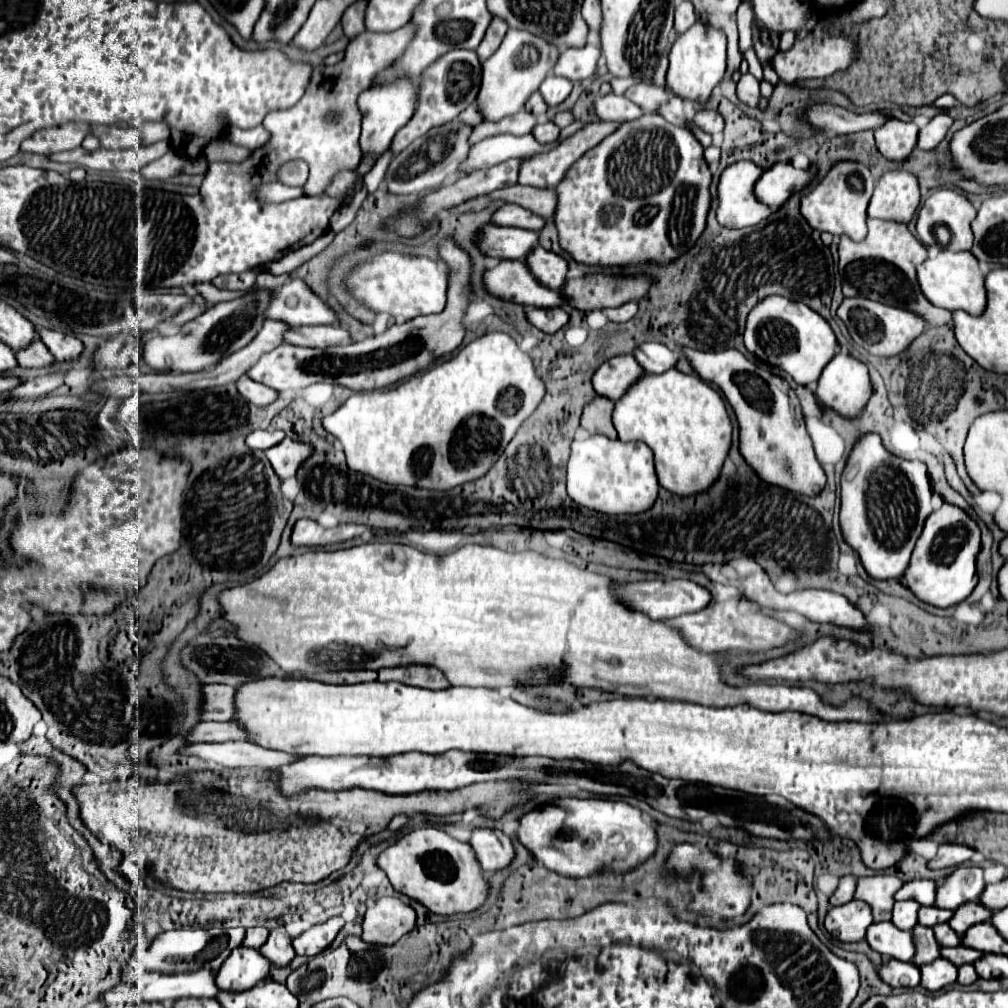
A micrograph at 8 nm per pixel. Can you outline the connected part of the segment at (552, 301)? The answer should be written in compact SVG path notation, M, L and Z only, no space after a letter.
M501 261L483 273L483 287L505 301L523 307L565 307L559 291L551 291L535 281L525 261Z

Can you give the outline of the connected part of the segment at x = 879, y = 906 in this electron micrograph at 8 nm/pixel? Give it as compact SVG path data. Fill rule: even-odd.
M873 875L873 877L859 877L855 899L865 901L873 911L873 921L889 921L893 909L893 895L901 889L903 881L895 875Z

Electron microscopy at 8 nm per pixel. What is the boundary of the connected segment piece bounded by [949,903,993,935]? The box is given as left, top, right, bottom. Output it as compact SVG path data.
M965 903L965 905L961 905L961 909L955 909L953 917L949 919L949 925L957 935L963 935L969 927L989 921L991 915L993 913L989 909L985 909L981 903Z

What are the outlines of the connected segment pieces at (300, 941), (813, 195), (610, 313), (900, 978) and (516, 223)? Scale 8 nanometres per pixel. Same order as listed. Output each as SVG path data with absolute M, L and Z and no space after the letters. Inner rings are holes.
M331 917L329 921L311 927L309 931L305 931L303 935L299 935L297 939L293 939L293 947L297 955L307 955L307 957L315 957L317 953L325 951L333 939L337 937L337 933L341 931L341 927L345 925L343 917Z
M843 161L837 163L815 189L801 199L801 215L817 231L827 231L831 235L847 235L853 241L863 241L867 237L867 205L873 195L873 177L869 169L861 163Z
M635 301L625 303L625 305L617 307L617 309L605 309L605 311L603 311L603 315L605 315L609 321L613 321L613 323L625 323L625 321L629 321L635 313L637 313L637 303L635 303Z
M889 959L887 963L881 963L877 973L881 981L885 981L891 987L917 987L921 979L917 965L903 963L897 959Z
M505 203L501 209L497 209L491 215L491 223L495 225L505 225L505 227L521 227L527 231L541 231L545 221L541 221L541 217L533 215L531 211L513 205L513 203Z

